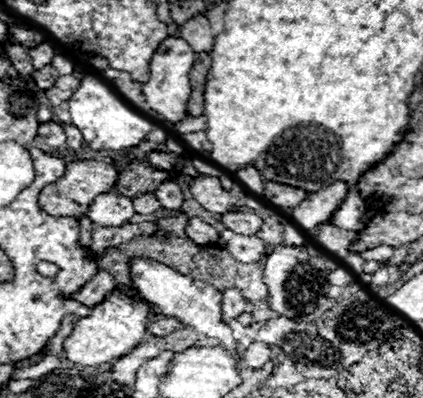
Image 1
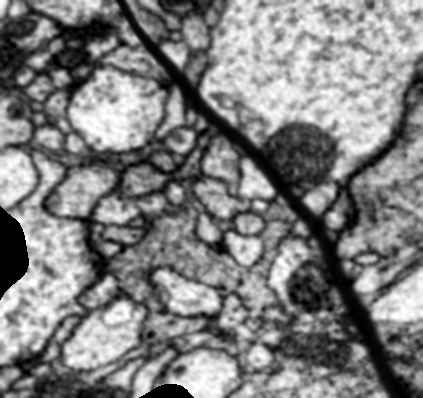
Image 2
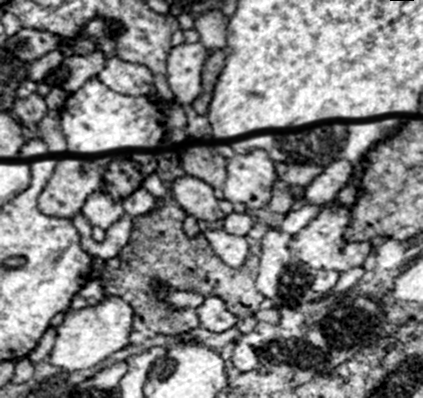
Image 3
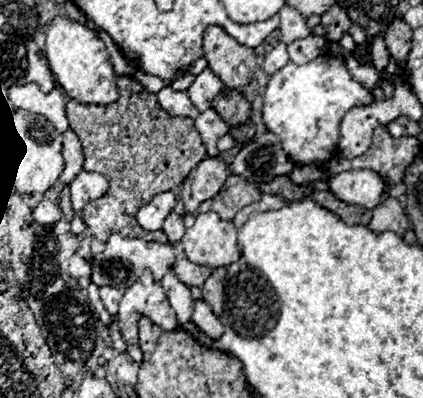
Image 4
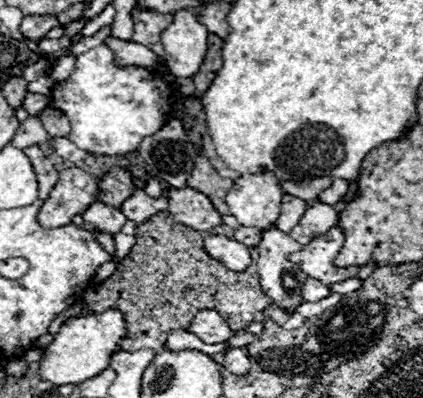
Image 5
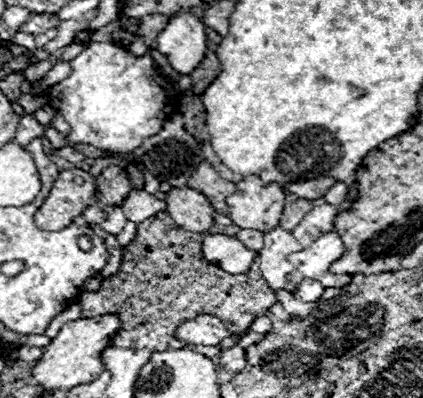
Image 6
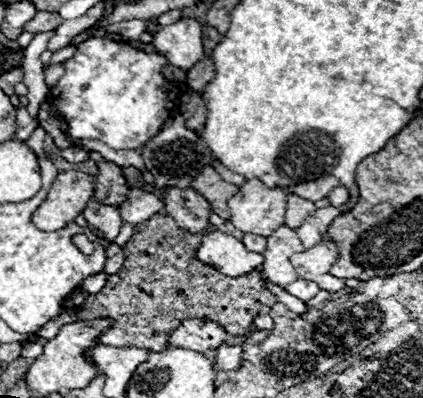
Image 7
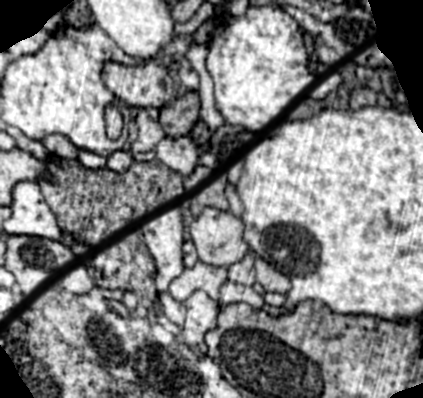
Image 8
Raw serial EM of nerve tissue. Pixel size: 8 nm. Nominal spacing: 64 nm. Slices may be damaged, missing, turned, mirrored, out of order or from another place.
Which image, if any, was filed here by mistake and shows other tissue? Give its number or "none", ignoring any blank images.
none

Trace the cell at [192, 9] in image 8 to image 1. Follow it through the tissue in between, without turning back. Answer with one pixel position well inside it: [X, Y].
[51, 132]

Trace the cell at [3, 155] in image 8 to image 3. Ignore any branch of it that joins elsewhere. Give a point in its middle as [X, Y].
[90, 334]

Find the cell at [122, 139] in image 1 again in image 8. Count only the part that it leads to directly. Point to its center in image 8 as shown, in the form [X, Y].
[258, 63]

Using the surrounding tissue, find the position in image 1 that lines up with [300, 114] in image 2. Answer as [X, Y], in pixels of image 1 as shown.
[308, 115]

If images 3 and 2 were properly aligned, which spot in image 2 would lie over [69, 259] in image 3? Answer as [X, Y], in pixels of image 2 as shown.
[79, 257]

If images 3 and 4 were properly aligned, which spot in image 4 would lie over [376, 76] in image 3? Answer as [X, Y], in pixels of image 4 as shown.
[329, 375]

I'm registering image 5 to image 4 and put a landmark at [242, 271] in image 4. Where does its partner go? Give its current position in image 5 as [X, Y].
[280, 162]

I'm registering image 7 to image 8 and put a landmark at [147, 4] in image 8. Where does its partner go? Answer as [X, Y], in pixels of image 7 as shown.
[0, 151]

